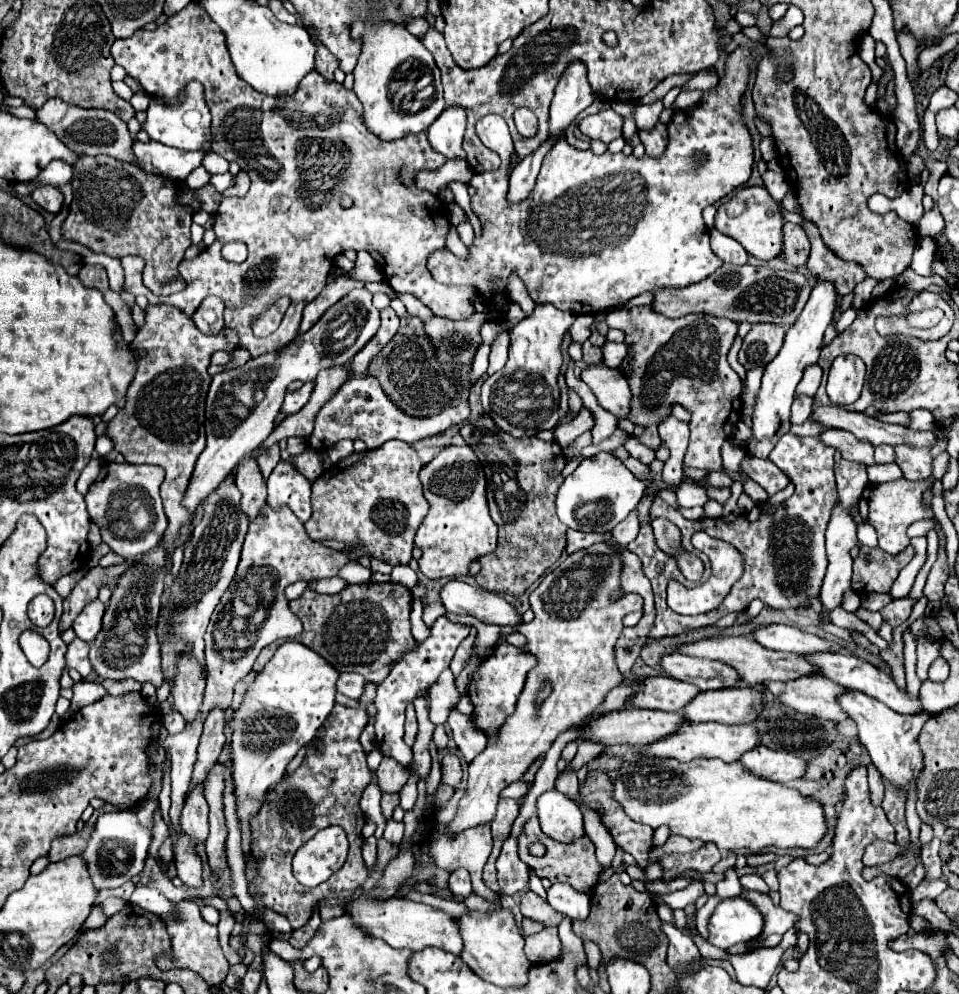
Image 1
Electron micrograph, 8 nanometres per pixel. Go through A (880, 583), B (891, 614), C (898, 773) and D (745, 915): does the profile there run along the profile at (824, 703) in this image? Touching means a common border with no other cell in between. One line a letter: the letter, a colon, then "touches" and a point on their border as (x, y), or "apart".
A: apart
B: apart
C: touches (840, 703)
D: apart

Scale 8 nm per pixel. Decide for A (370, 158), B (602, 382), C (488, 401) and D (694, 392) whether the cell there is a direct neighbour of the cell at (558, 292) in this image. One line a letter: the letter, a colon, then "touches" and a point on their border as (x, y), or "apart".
A: touches (441, 282)
B: apart
C: touches (556, 307)
D: touches (615, 309)

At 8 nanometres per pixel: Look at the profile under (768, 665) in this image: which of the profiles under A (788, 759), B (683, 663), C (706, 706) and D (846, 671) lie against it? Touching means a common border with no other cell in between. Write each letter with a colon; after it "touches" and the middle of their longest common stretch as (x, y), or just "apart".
A: apart
B: touches (715, 659)
C: touches (752, 686)
D: touches (814, 664)

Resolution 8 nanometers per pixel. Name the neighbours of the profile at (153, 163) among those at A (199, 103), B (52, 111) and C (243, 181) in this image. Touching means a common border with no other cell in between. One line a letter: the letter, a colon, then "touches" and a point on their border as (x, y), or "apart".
A: touches (178, 148)
B: touches (132, 151)
C: apart

